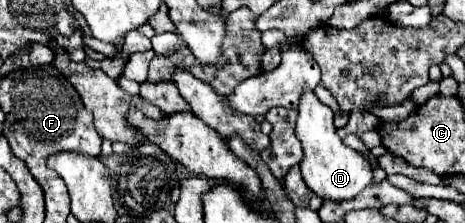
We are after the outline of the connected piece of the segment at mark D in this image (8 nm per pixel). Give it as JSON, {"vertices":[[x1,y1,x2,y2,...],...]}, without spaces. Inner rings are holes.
{"vertices":[[305,91,305,95,301,97,295,133,301,139,305,153,301,161,303,181,323,201,335,201,335,203,349,201,357,197,373,181,371,163,361,153,343,145,333,125,333,111,327,105,323,105,313,91]]}

